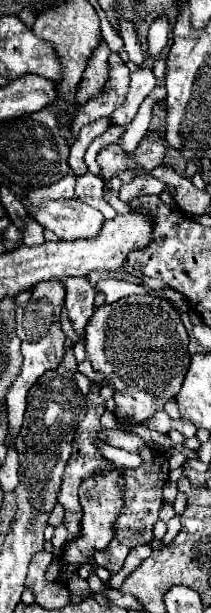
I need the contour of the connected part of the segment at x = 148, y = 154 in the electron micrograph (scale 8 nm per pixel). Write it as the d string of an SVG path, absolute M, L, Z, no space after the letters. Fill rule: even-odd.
M153 134L151 138L143 138L141 144L135 148L135 152L131 152L131 156L141 162L141 168L145 170L153 170L161 164L163 156L165 156L165 146L163 142Z

